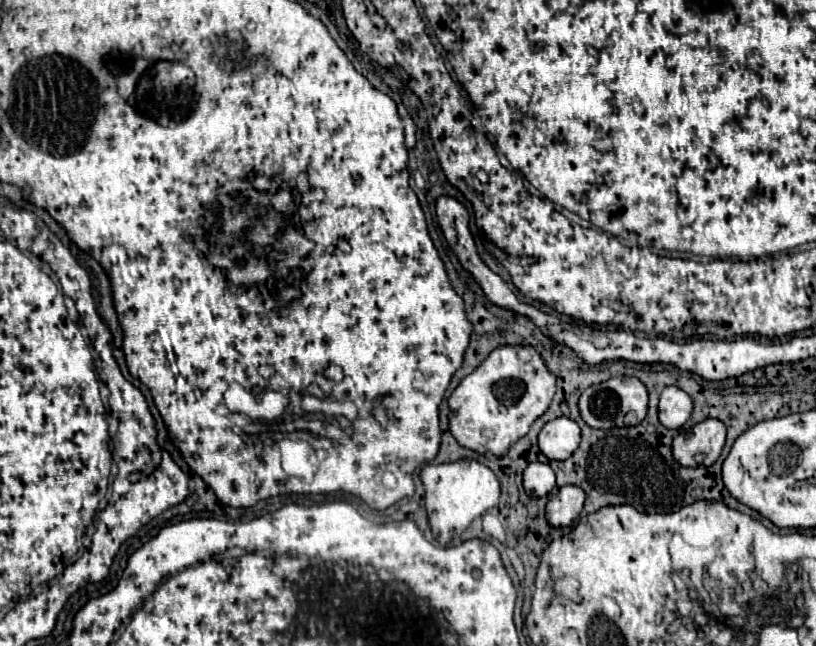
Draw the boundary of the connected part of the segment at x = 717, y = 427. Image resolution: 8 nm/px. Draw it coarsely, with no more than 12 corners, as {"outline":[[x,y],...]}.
{"outline":[[708,418],[672,442],[678,464],[712,466],[726,426]]}

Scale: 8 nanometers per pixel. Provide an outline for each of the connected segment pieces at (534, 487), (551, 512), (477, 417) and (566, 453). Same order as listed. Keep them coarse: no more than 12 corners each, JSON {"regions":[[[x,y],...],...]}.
{"regions":[[[532,462],[524,488],[532,498],[548,496],[556,486],[550,464]],[[564,486],[546,504],[550,526],[570,526],[586,494]],[[500,346],[448,398],[450,434],[504,456],[556,376]],[[560,416],[538,434],[548,460],[566,460],[580,444],[580,428]]]}

